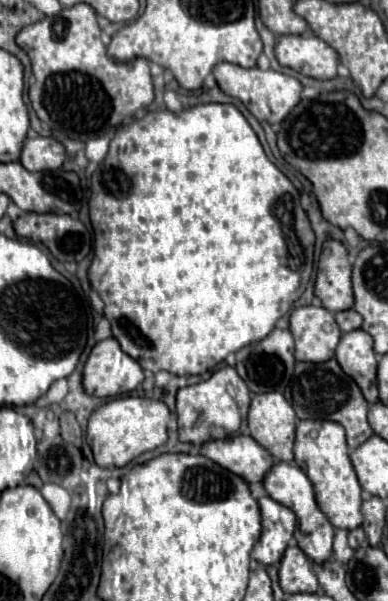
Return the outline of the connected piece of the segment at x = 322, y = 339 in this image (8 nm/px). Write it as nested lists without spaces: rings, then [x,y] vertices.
[[[301,306],[289,316],[295,338],[295,358],[301,362],[327,362],[335,356],[341,330],[333,314],[323,306]]]

